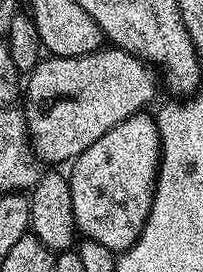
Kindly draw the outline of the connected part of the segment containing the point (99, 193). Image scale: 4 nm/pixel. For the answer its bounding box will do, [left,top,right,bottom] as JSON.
[67,111,161,255]

